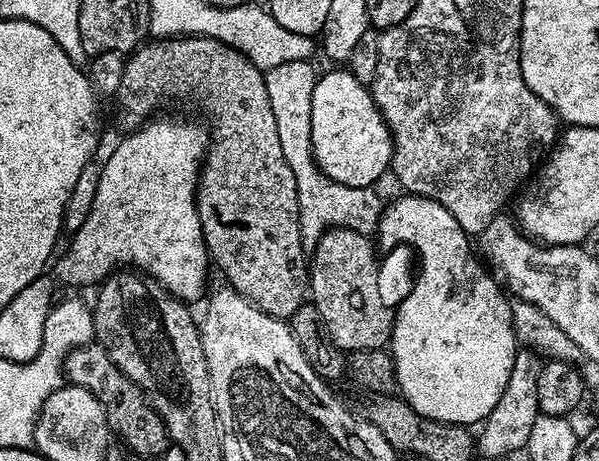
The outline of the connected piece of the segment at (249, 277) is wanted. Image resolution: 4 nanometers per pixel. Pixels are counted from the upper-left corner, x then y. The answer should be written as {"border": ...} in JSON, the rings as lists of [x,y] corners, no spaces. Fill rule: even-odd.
{"border":[[[183,35],[181,37],[169,37],[150,41],[137,48],[126,59],[124,69],[124,81],[120,81],[120,89],[116,96],[118,102],[118,119],[126,126],[127,132],[137,131],[143,123],[147,122],[150,110],[157,105],[158,99],[182,99],[185,95],[203,95],[202,103],[210,114],[209,126],[212,128],[212,138],[206,149],[206,158],[200,164],[198,173],[198,193],[196,202],[198,205],[198,216],[202,226],[202,239],[206,243],[206,254],[222,270],[222,275],[227,279],[229,286],[238,291],[251,303],[267,311],[272,317],[289,320],[300,305],[308,299],[308,259],[302,250],[302,238],[300,237],[300,221],[298,220],[298,198],[296,197],[296,177],[292,177],[292,169],[288,169],[288,161],[284,161],[284,149],[280,149],[280,136],[276,134],[276,117],[272,117],[272,105],[268,102],[268,89],[266,88],[266,77],[258,70],[256,65],[246,55],[241,55],[235,47],[224,45],[215,39],[209,39],[203,35]]]}

